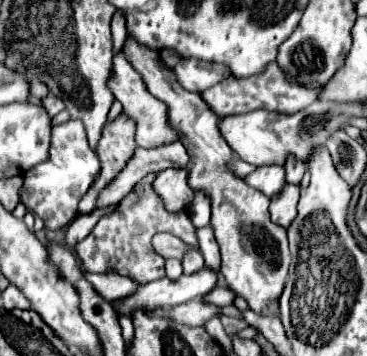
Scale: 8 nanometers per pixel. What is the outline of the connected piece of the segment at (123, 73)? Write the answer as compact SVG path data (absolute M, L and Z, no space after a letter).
M122 53L114 55L114 67L112 67L112 77L108 79L108 87L114 93L114 97L122 103L124 113L136 121L136 125L138 125L136 145L138 147L154 147L154 145L182 141L182 135L170 125L168 117L166 117L166 103L158 101L152 93L148 93L148 89L142 81L142 75L138 71L134 71L134 67L126 61L126 57Z

